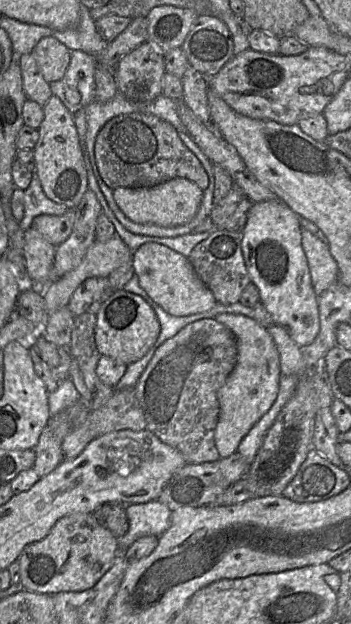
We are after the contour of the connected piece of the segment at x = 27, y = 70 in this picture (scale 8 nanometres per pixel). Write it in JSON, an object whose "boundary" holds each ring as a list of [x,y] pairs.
{"boundary":[[[32,53],[17,56],[22,72],[23,90],[27,99],[44,106],[53,95],[50,84],[40,72]]]}

